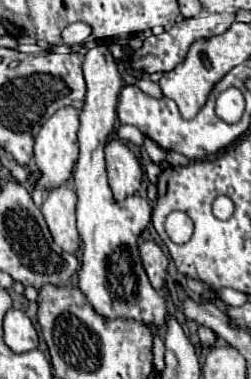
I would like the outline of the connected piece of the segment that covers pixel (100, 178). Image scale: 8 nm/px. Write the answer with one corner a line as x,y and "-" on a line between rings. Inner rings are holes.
100,43
98,47
88,49
84,57
84,81
86,97
80,111
80,157
74,167
74,187
78,193
76,219
78,233
84,241
84,259
78,271
78,287
88,297
92,307
106,319
130,317
146,325
164,325
168,311
166,299
152,289
142,263
138,259
138,237
142,229
150,223
152,205
140,195
126,197
122,203
112,203
112,191
108,187
106,169
104,169
104,147
114,129
116,121
116,103
122,89
122,77
116,69
116,63
108,51
108,45

